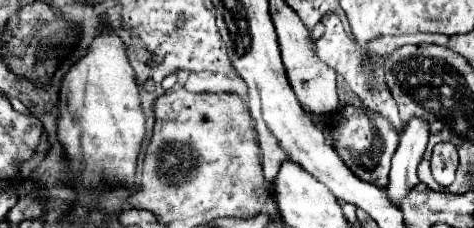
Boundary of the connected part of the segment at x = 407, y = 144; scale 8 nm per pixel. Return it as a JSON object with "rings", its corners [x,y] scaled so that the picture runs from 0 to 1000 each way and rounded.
{"rings":[[[867,522],[863,548],[854,548],[842,645],[829,680],[821,803],[812,820],[816,864],[825,882],[842,890],[884,803],[880,724],[901,645],[901,592],[905,592],[905,557],[901,539],[892,539],[892,522]]]}

